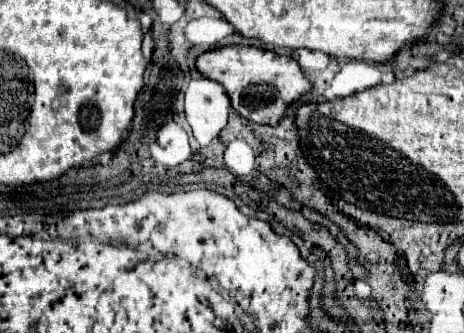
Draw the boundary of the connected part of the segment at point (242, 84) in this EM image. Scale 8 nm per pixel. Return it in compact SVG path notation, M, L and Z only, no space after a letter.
M226 46L204 52L196 60L196 68L206 78L212 78L226 86L232 108L254 124L278 126L288 106L314 88L294 58L278 56L272 50L262 50L254 46Z

